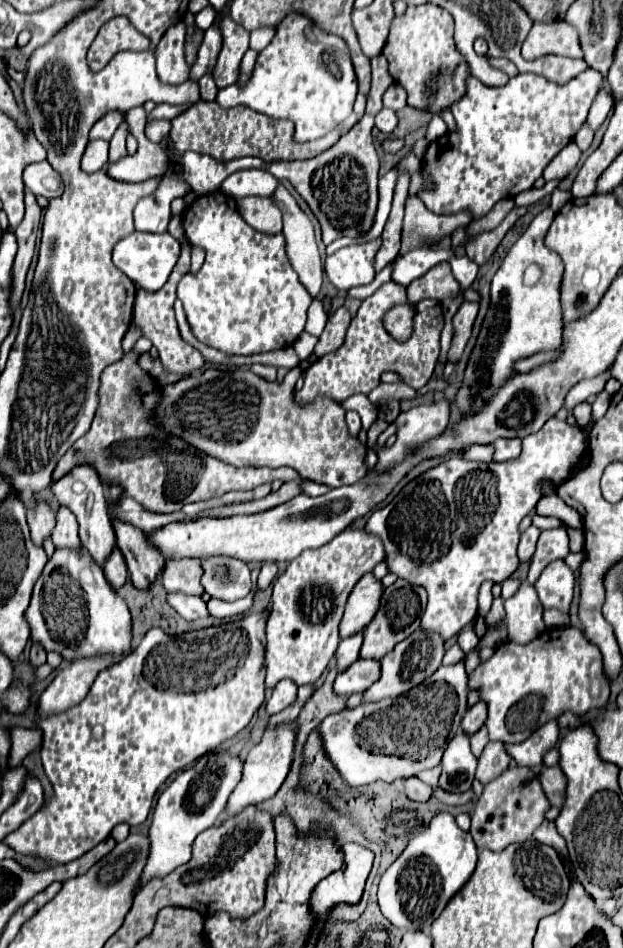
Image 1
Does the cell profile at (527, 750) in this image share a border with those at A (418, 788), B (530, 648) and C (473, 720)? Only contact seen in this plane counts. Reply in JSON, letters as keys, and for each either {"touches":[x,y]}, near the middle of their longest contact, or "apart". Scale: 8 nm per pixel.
{"A":"apart","B":{"touches":[531,733]},"C":"apart"}

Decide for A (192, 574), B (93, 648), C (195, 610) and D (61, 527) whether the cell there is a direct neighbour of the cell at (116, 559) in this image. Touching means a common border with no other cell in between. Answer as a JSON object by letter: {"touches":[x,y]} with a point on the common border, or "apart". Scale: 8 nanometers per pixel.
{"A":"apart","B":{"touches":[107,579]},"C":"apart","D":"apart"}

